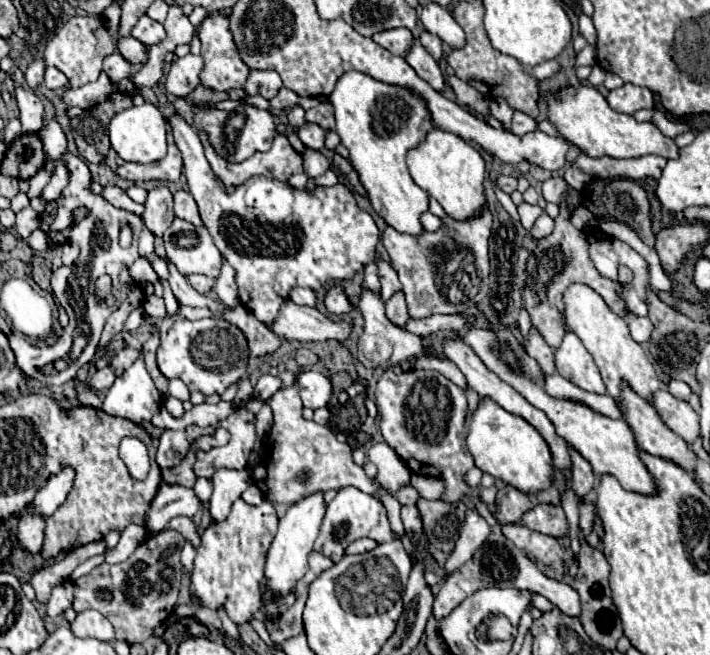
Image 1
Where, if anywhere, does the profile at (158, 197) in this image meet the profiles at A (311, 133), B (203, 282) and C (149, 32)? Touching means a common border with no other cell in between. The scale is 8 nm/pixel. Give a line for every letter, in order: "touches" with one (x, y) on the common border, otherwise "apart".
A: apart
B: apart
C: apart

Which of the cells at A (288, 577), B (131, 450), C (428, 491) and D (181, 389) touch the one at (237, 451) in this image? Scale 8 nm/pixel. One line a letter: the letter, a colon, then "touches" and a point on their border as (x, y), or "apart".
A: apart
B: apart
C: apart
D: apart

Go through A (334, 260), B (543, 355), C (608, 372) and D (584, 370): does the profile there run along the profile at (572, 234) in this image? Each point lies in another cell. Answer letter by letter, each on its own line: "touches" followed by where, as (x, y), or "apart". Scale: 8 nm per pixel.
A: apart
B: touches (543, 339)
C: touches (592, 290)
D: touches (561, 342)

